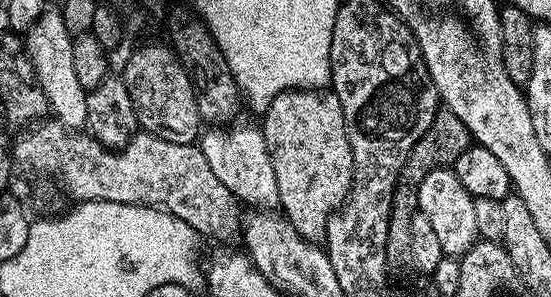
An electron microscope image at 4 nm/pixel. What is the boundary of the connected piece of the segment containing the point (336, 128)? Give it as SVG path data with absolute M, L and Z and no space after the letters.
M331 89L319 91L284 91L263 112L262 130L264 140L274 165L274 177L278 177L280 207L285 219L289 219L302 233L304 239L327 240L333 216L348 202L352 194L352 180L355 173L354 157L350 149L346 117L342 113L342 102Z

